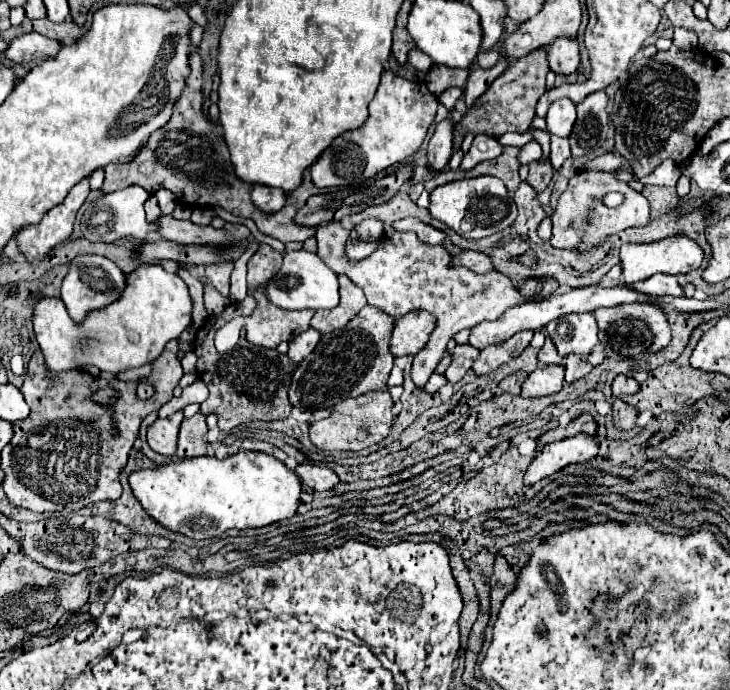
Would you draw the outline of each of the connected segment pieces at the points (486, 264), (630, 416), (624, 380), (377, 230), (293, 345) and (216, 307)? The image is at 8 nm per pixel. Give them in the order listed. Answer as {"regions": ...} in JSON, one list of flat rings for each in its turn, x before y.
{"regions":[[[466,250,466,252,458,254,454,258,454,264,462,264,462,266,466,266,468,270,472,270,476,274,486,274,486,272,494,270,492,258,484,252,474,252,474,250]],[[616,398,612,404,612,410,614,410,614,424,618,428,630,430,636,426,636,420,638,420,638,408,636,406,630,406,622,398]],[[618,374,614,378,614,384,612,384,612,392,614,396,624,396,624,394,634,394,640,390,640,382,632,376,624,376,624,374]],[[364,220,350,232,350,238,358,240,378,240,382,236,384,236,384,224,380,220]],[[308,328,306,332,302,332,302,334,298,334,294,340,290,340,290,350,288,350,290,360,294,360,294,362,304,360,304,358,316,348,320,336,322,336,322,334,320,334,316,328]],[[206,282,204,284,204,304,206,304,208,314,210,316,216,316,216,314,220,314,230,304,230,300,226,296,222,296,212,284]]]}

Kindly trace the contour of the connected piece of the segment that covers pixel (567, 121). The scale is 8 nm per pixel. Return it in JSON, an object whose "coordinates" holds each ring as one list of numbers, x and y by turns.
{"coordinates":[[560,98,560,100,552,102,552,106,546,114,546,122,548,122,546,130,550,134,568,136,576,122,576,104,570,98]]}

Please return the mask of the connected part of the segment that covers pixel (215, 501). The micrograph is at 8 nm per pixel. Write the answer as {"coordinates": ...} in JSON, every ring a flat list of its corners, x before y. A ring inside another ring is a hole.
{"coordinates":[[250,450,222,460,216,456,168,460,162,466,132,472,128,482,154,522,196,540,220,536,230,528,244,530,286,520,296,514,302,494,298,476,278,458]]}

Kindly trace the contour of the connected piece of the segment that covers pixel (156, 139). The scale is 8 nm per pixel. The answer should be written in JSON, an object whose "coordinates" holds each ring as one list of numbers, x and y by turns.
{"coordinates":[[198,52,190,54,190,66,192,74,186,86,186,94,180,96,178,104,174,106,174,116,170,122,158,132,150,134,150,140,142,152,130,160,130,164,110,164,106,166,106,180,102,186,104,194,110,194,114,190,122,190,126,186,138,184,146,188,148,192,156,192,158,188,168,188,176,194,178,202,188,208,208,208,208,206,220,206,236,216,252,218,262,234,268,234,272,238,286,242,304,242,310,238,316,230,314,228,302,228,302,226,288,226,296,214,296,208,292,204,286,204,282,210,266,214,258,212,260,208,252,202,250,192,252,184,244,182,236,176,234,164,230,162,228,144,222,136,220,126,216,126,206,114,204,114,204,94,202,94,202,58]]}

